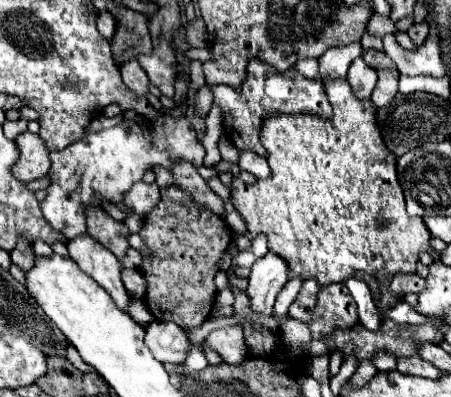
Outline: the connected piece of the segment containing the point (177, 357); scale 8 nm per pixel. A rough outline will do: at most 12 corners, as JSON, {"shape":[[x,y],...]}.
{"shape":[[152,320],[144,342],[156,360],[182,364],[186,332],[178,324]]}

